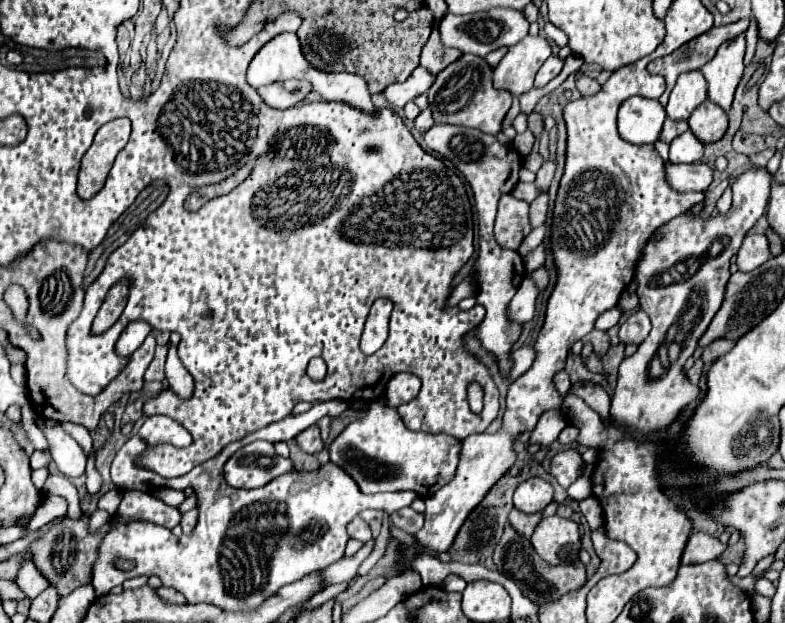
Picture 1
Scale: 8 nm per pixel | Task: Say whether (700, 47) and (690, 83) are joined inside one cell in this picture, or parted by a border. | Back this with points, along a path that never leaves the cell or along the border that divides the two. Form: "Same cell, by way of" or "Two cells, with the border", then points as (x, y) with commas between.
Two cells, with the border (665, 106), (667, 105), (671, 90), (674, 88), (677, 78), (681, 74), (686, 74), (690, 71), (700, 70)

